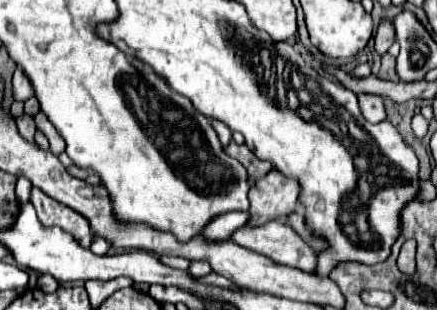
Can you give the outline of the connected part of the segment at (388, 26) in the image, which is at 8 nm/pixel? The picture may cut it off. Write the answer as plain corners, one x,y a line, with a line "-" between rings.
380,19
374,41
376,41
376,51
380,55
384,55
390,49
390,45
394,43
394,27
392,27
392,23
388,19

